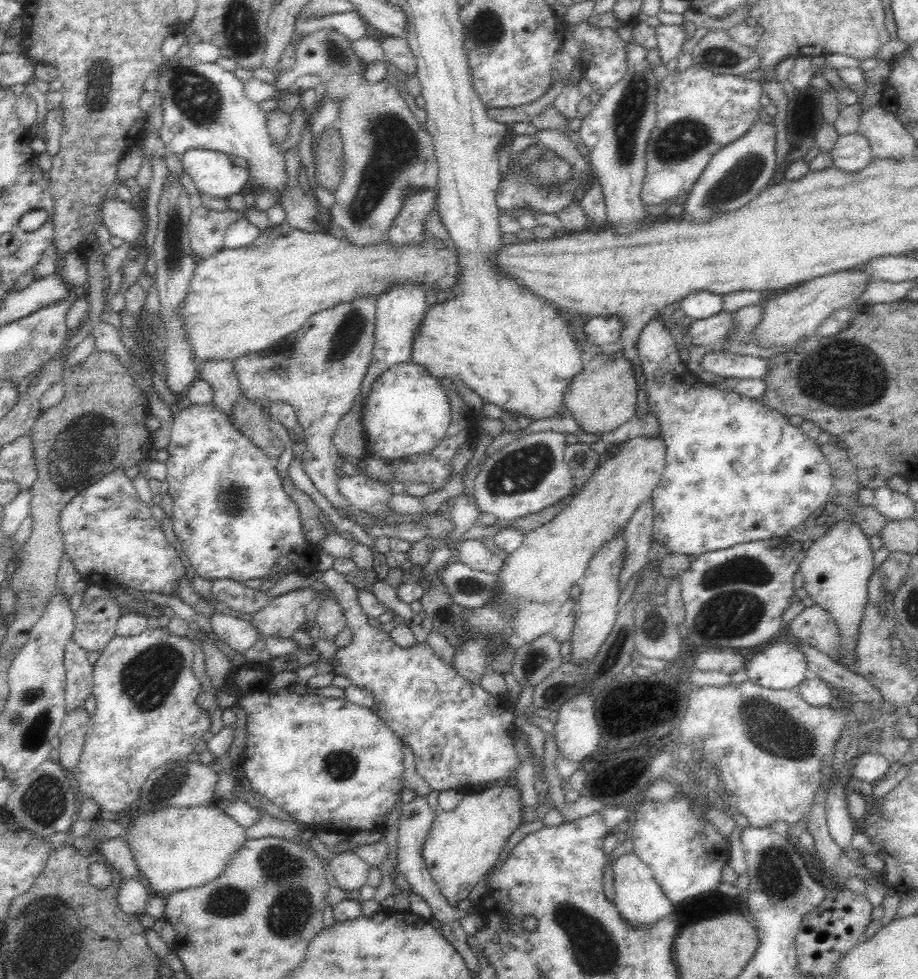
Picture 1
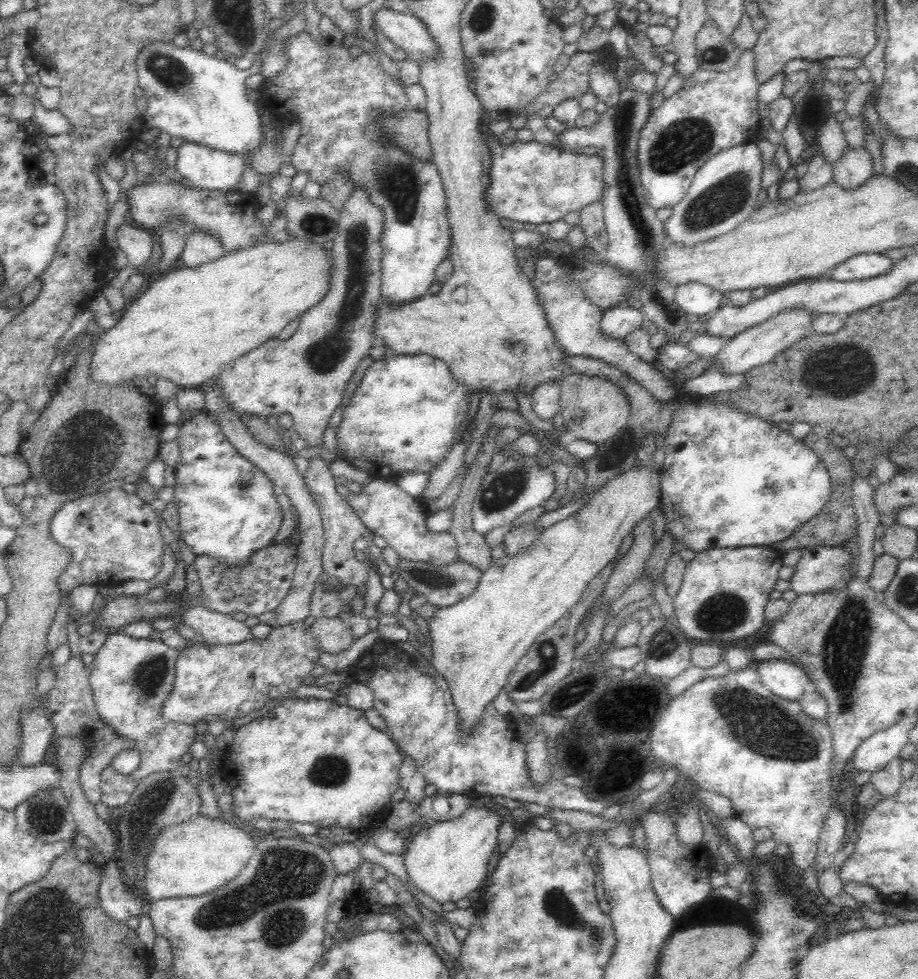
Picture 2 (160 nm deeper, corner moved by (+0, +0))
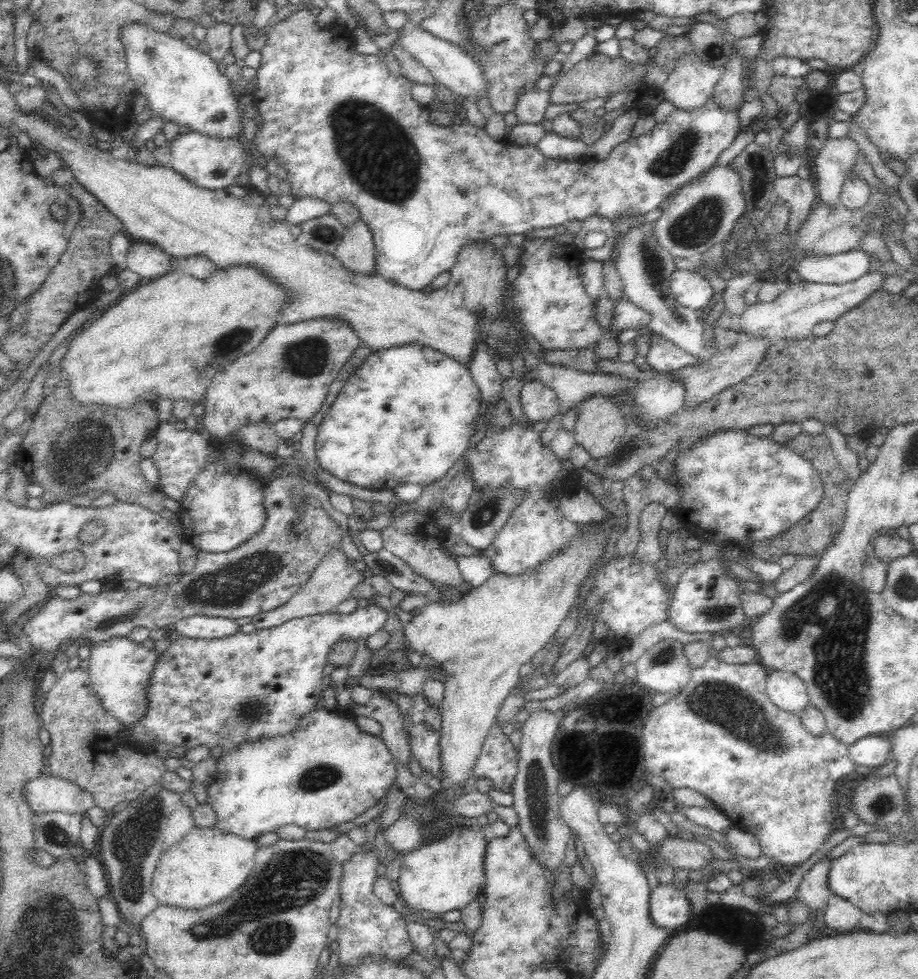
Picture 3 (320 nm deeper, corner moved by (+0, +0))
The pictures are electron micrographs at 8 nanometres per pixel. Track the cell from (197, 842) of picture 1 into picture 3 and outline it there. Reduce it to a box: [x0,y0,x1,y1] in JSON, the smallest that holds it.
[152,827,256,910]

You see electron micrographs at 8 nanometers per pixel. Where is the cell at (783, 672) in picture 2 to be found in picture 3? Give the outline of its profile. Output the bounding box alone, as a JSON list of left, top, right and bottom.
[765,670,808,715]

